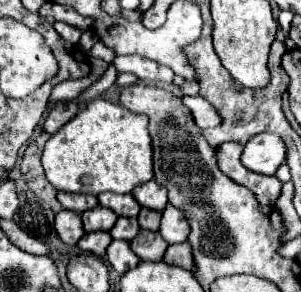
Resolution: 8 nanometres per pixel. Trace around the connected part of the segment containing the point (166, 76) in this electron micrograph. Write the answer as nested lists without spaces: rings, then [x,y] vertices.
[[[116,57],[114,65],[118,71],[134,73],[138,81],[145,85],[154,85],[160,82],[172,83],[174,81],[174,71],[170,71],[170,67],[154,63],[146,57]]]

